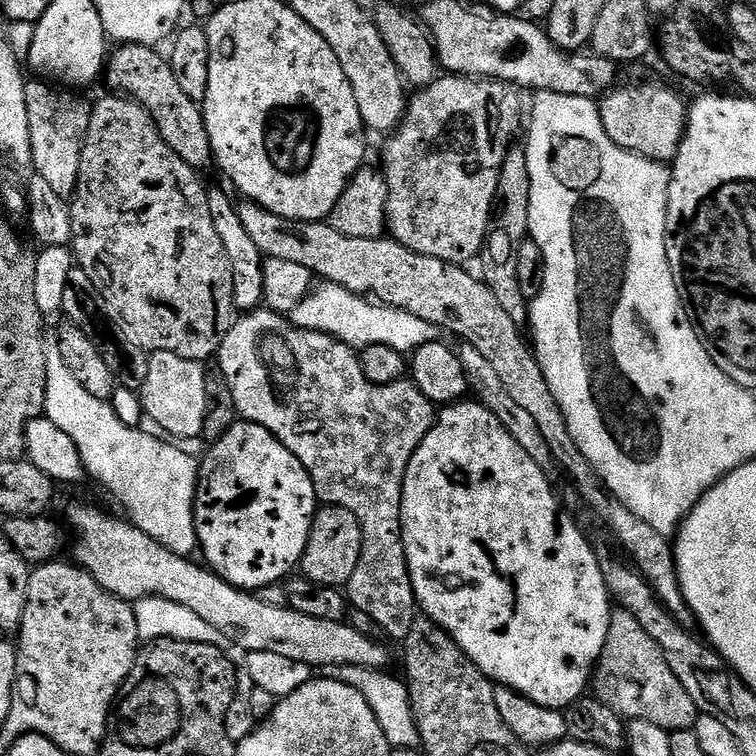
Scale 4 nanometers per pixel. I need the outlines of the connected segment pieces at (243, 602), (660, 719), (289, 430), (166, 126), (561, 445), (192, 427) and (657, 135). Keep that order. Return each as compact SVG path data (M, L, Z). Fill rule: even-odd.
M76 504L69 510L66 524L71 531L72 528L76 531L75 563L86 569L94 578L94 582L98 582L98 586L129 602L146 600L150 596L160 596L164 600L174 602L190 610L193 616L202 618L202 622L210 622L210 626L214 626L214 630L219 630L233 649L241 648L241 653L267 650L269 654L278 654L281 658L306 662L314 670L323 670L326 666L362 666L381 670L389 667L388 652L379 644L379 639L354 630L347 622L326 622L322 618L310 618L306 614L298 614L298 610L284 604L274 604L271 600L265 600L263 595L236 588L207 567L199 563L196 565L195 559L166 550L166 546L154 542L150 534L138 530L136 525L127 519L119 520L116 516L107 516L102 509L91 508L88 504Z
M617 607L610 618L606 646L594 665L595 699L628 720L645 720L662 726L670 734L695 729L698 711L690 694L667 665L658 644L644 630L642 622L625 608Z
M253 310L233 319L230 330L224 335L224 341L220 343L219 360L218 371L230 386L230 394L234 394L234 406L239 419L248 420L252 424L257 424L266 430L270 430L270 434L274 434L274 438L278 438L278 442L282 442L282 446L286 446L286 450L290 450L290 454L294 454L294 458L298 458L298 462L302 462L302 466L306 466L306 474L310 474L310 482L314 482L316 499L321 505L342 506L346 510L350 510L350 514L354 514L354 518L358 518L358 522L362 526L362 538L364 539L362 542L362 558L358 558L358 567L355 568L354 574L346 586L347 599L350 601L352 608L362 610L362 614L370 614L370 618L374 618L374 622L378 622L381 633L385 637L388 635L390 639L396 640L396 642L403 642L406 634L410 634L410 626L414 626L418 615L418 605L410 582L408 563L406 562L404 543L402 542L402 522L400 521L402 486L406 478L406 466L410 466L410 458L414 458L414 450L418 450L422 438L426 438L426 434L435 424L438 415L437 409L428 401L426 394L422 394L422 390L418 390L416 385L407 379L396 381L390 385L374 385L370 383L363 373L357 349L321 332L295 328L291 319L279 312Z
M122 44L117 52L107 57L106 80L113 93L127 96L141 104L150 114L158 134L192 168L203 170L207 164L213 163L210 134L206 134L206 122L201 105L192 100L182 90L178 78L174 78L174 70L168 64L167 55L160 56L155 47L146 44Z
M251 202L241 203L239 210L242 226L246 226L246 234L250 234L261 256L282 258L285 262L306 266L306 270L310 270L313 277L321 281L337 284L355 296L371 298L387 307L406 310L406 314L414 314L414 318L430 322L437 330L444 331L445 328L461 336L459 339L463 343L474 346L474 350L478 350L478 354L482 354L482 358L494 366L502 386L506 386L516 405L522 406L522 410L529 412L530 418L538 422L538 430L542 430L542 438L546 438L546 446L550 446L553 461L568 471L569 478L576 483L577 494L588 503L589 510L597 512L601 522L616 535L615 543L628 551L627 559L640 577L652 587L652 592L663 604L665 611L684 629L697 627L698 621L688 609L680 589L676 553L669 537L658 534L654 526L642 522L638 514L618 502L594 466L586 462L582 450L578 450L574 438L570 438L566 418L554 394L550 394L550 386L542 374L540 363L536 361L535 351L525 337L525 341L520 337L521 325L516 324L514 318L508 317L506 310L502 310L502 305L494 299L494 294L490 294L479 275L472 273L471 276L467 267L418 254L391 238L346 238L346 234L338 234L338 230L326 222L287 220L268 212L261 204Z
M153 352L148 357L146 382L138 394L144 415L154 418L177 441L200 436L206 418L206 368L199 360L187 360L177 352Z
M636 84L633 88L611 89L599 101L598 107L604 133L627 152L637 152L651 160L671 162L675 160L684 137L686 104L676 92L659 88L656 84Z

